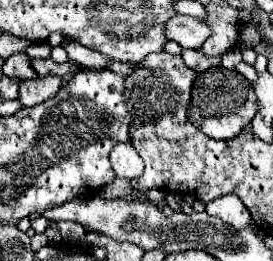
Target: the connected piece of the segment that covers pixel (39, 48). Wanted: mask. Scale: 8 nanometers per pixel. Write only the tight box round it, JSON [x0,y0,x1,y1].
[27,42,51,59]

